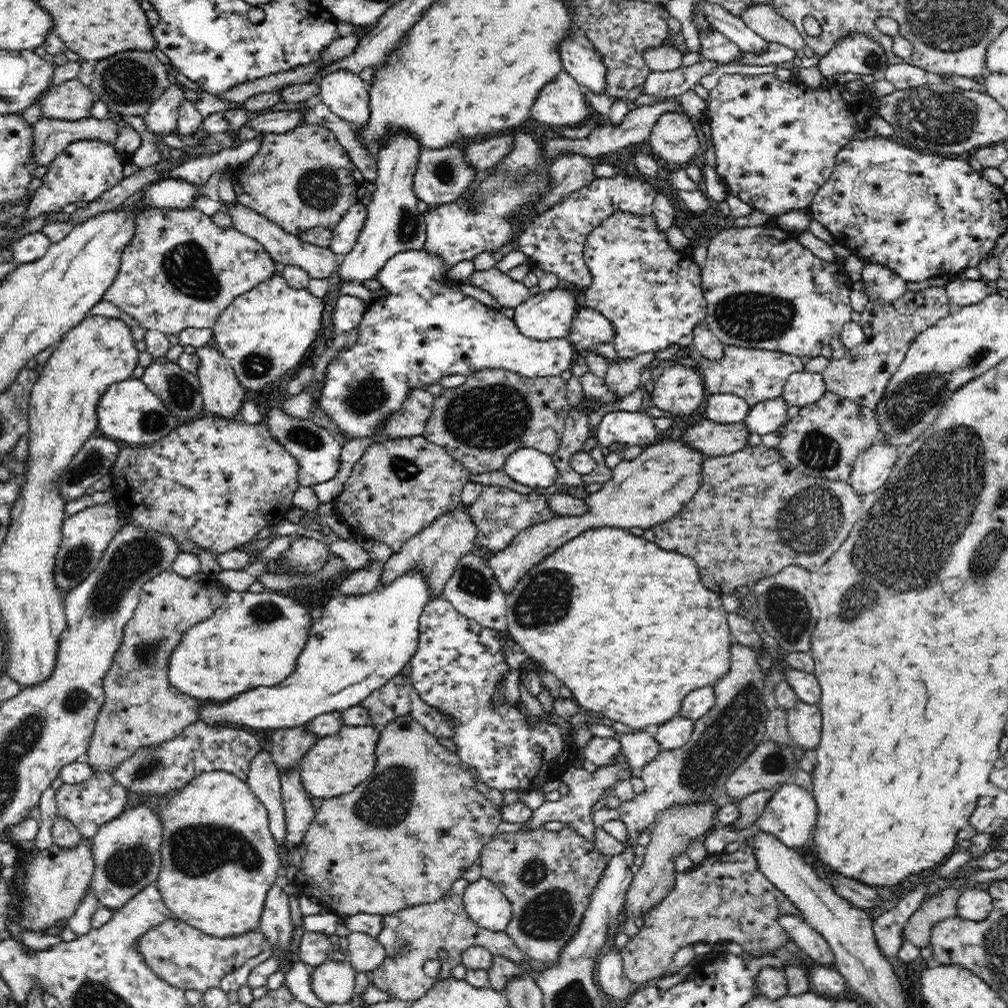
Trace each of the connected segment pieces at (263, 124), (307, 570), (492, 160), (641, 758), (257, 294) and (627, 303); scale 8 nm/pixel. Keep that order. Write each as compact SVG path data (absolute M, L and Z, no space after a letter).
M308 105L301 111L272 111L267 110L260 112L254 118L247 118L244 126L254 128L260 133L274 132L284 133L303 124L303 112L308 108Z
M297 537L285 550L284 558L292 570L303 570L304 576L318 572L331 554L329 545L310 537Z
M514 134L492 137L480 144L468 144L467 162L477 170L486 170L496 166L514 148Z
M638 730L619 736L621 752L629 766L636 771L652 762L661 751L660 745L653 739L653 730Z
M272 274L256 288L240 294L224 309L211 327L214 339L212 344L228 358L240 385L251 395L280 379L302 362L304 354L316 340L316 334L320 330L323 308L322 298L312 295L306 288L296 290L286 282L283 275Z
M616 210L596 226L586 238L584 260L591 272L591 284L582 293L585 306L600 311L615 327L614 348L618 360L635 358L643 353L657 353L670 344L693 346L694 330L706 323L707 302L704 298L700 268L684 252L672 252L666 236L658 230L652 216L637 216Z

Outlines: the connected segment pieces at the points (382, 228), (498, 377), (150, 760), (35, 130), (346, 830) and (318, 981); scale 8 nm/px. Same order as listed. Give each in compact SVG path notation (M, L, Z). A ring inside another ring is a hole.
M388 130L382 138L381 148L377 153L377 179L375 180L376 190L371 196L370 203L365 206L367 217L365 225L360 231L357 243L352 250L340 257L338 276L343 282L358 282L362 284L364 280L374 280L378 270L388 262L388 258L392 258L394 254L398 254L404 250L422 250L426 239L426 219L423 213L418 210L418 197L413 187L413 176L416 172L420 151L422 145L420 140L415 138L415 134L411 134L408 130Z
M485 369L469 374L466 383L446 389L433 400L433 412L424 426L424 437L446 449L448 455L466 466L472 475L503 468L510 454L518 449L533 448L553 455L559 448L565 422L570 414L567 382L561 376L527 378L503 369Z
M194 722L172 740L166 740L158 746L138 748L128 760L112 768L112 775L126 787L128 792L150 796L176 792L200 773L212 771L226 771L245 781L250 770L250 762L254 760L260 748L258 748L258 740L250 732L234 730L234 728L214 727L204 722Z
M90 116L75 121L42 117L32 125L32 137L34 137L32 160L36 163L36 166L48 166L72 142L94 140L111 144L116 140L117 134L118 125L113 120L110 120L109 117L96 119Z
M398 717L379 729L379 739L376 743L376 764L373 773L368 775L354 790L348 794L326 798L315 814L315 820L306 832L302 844L290 850L290 858L296 866L293 884L301 895L319 902L327 911L336 912L341 916L351 917L355 914L368 913L373 915L389 915L403 908L436 902L451 890L454 882L463 878L466 869L475 864L481 856L481 851L497 833L498 824L503 822L500 806L496 806L476 789L476 781L469 768L460 757L447 745L431 735L422 725L412 720L412 717Z
M348 959L344 963L328 960L313 970L312 991L324 1004L346 1004L351 1002L356 974Z

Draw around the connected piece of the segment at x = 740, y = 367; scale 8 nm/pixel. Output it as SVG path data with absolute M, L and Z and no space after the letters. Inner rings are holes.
M725 346L724 356L720 360L698 359L701 362L700 374L703 376L707 395L735 394L750 407L764 400L779 398L784 386L787 385L788 378L796 372L804 371L800 357L762 349L750 350Z

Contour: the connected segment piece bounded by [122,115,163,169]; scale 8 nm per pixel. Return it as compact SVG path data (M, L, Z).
M122 115L122 119L126 120L128 124L134 127L142 138L140 149L132 153L132 159L134 160L135 166L143 169L161 161L163 159L161 152L163 144L156 135L152 134L146 128L143 117Z

